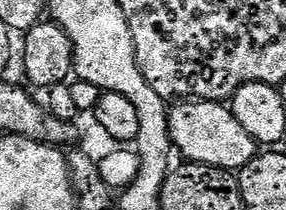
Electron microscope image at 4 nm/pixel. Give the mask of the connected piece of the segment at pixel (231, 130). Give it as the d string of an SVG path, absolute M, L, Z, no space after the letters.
M185 99L174 104L169 111L169 140L174 150L182 153L186 162L210 165L230 171L239 171L257 156L259 146L247 131L243 131L232 108L219 101Z

